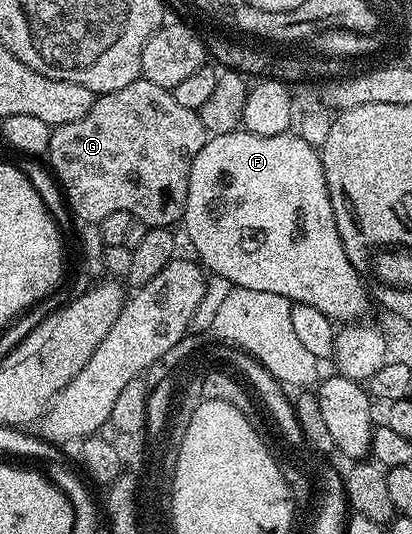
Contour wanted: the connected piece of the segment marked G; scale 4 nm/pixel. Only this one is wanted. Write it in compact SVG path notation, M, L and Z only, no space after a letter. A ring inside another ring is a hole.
M141 78L122 90L97 95L94 106L78 122L55 125L46 160L52 163L52 172L73 214L84 220L80 222L99 222L114 210L126 210L149 228L172 228L184 219L190 166L209 138L199 112L179 104L171 90Z

